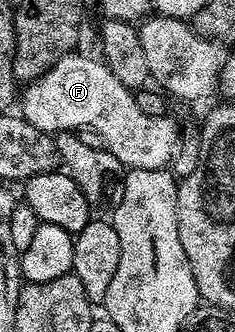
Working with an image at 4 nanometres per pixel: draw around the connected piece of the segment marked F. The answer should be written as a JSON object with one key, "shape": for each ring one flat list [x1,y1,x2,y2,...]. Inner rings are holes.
{"shape":[[74,53,64,55,58,63,51,65,47,73,43,73,24,88,25,96,21,99,19,114,35,129,56,133,58,131,78,132,82,127,95,129,99,137,103,137,103,147,121,163,125,169,165,169,172,164,173,155,179,146,177,125,169,119,168,114,159,117,147,117,143,109,139,109,136,94,119,81,106,67,100,58,88,59,85,55]]}

